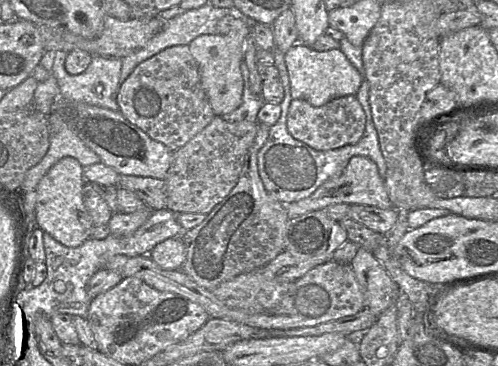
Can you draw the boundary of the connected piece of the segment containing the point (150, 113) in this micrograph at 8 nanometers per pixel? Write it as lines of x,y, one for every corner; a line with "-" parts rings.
189,45
165,48
140,63
120,84
116,101
129,122
172,151
184,146
215,117

